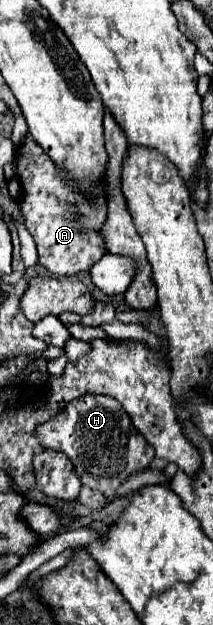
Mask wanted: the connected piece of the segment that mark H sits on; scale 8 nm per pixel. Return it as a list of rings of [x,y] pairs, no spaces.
[[[83,394],[47,422],[37,424],[35,434],[43,448],[61,450],[69,456],[83,486],[103,492],[109,500],[117,496],[119,486],[127,482],[131,474],[147,470],[155,458],[153,448],[135,432],[127,412],[111,396]]]

